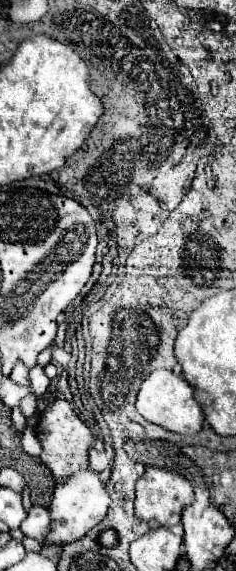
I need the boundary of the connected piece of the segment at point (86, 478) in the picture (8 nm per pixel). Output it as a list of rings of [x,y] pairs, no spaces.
[[[93,470],[79,472],[65,482],[55,486],[53,500],[51,500],[51,530],[45,536],[45,544],[53,546],[65,546],[69,542],[81,540],[95,524],[99,524],[107,516],[107,508],[111,504],[111,496],[105,490],[105,484],[101,482],[99,474]]]

